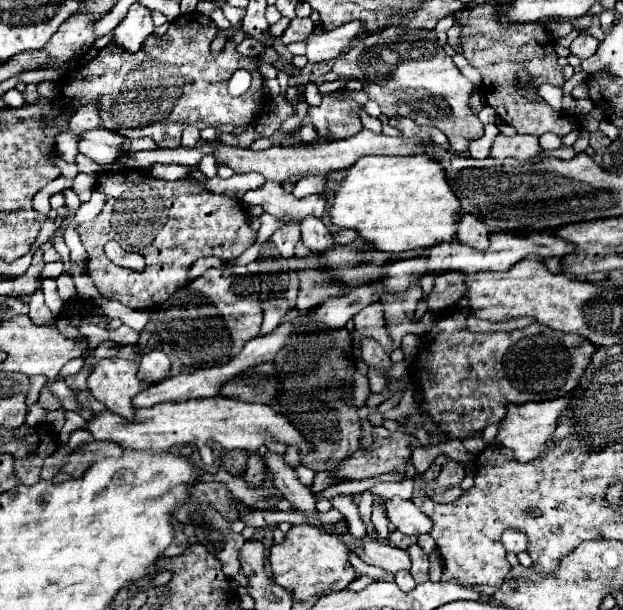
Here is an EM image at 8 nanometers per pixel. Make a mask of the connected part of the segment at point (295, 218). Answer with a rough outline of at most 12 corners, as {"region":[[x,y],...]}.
{"region":[[279,182],[248,190],[242,202],[263,206],[285,224],[321,218],[321,196],[295,198]]}

